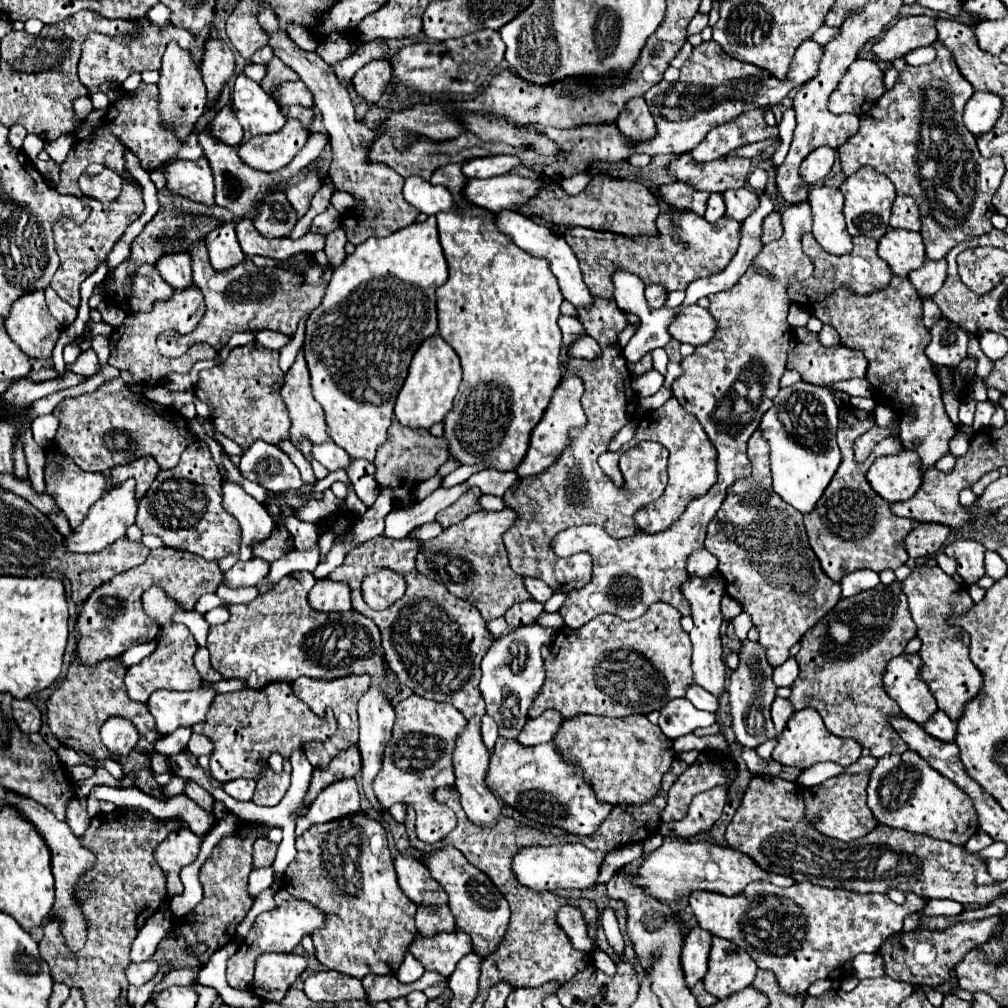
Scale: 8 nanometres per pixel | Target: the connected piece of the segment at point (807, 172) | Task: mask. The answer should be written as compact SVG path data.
M820 146L814 152L806 156L806 160L800 166L800 174L806 180L806 184L812 184L816 180L822 180L834 164L834 150L828 146Z

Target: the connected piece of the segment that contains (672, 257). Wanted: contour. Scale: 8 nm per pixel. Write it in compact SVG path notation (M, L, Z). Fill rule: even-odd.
M662 210L656 220L658 234L654 236L622 236L614 232L596 232L590 228L572 228L564 240L580 260L584 284L598 298L612 298L612 274L616 270L632 270L646 286L660 284L668 292L686 290L696 278L706 278L722 272L734 258L740 240L740 222L720 218L710 224L692 210Z

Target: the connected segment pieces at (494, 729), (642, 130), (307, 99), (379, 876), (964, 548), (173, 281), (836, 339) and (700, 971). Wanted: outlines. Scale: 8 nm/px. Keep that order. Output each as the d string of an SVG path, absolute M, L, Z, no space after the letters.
M490 716L482 718L482 740L484 740L486 748L492 752L492 746L498 740L498 726L496 726L496 722Z
M632 98L616 120L618 130L630 140L648 140L654 136L656 126L644 98Z
M298 80L298 82L282 82L280 86L276 86L276 100L284 106L290 108L292 104L302 104L312 108L312 94L310 90Z
M364 812L348 818L336 818L336 822L310 826L302 836L296 838L296 850L296 860L288 866L282 886L294 898L310 900L328 914L326 926L312 934L316 958L328 966L328 970L354 978L364 978L366 974L396 974L406 946L416 938L414 914L418 906L404 896L396 882L396 870L388 850L384 826Z
M954 540L944 548L946 556L956 560L956 570L966 584L974 584L984 576L984 544L978 540Z
M186 252L162 256L160 262L156 262L156 270L174 290L186 290L194 284L192 282L192 258Z
M826 324L826 326L820 330L818 340L822 342L822 346L838 346L838 344L840 344L840 336L836 334L836 330L834 330L830 324Z
M694 926L686 938L682 948L682 968L686 976L686 984L692 988L698 980L704 978L708 970L708 954L712 946L712 934L700 926Z

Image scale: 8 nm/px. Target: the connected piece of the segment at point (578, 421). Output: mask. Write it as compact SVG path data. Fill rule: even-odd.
M566 372L562 376L562 382L556 386L554 394L552 394L552 400L550 400L550 406L548 410L544 412L542 416L542 422L534 428L532 432L532 438L530 438L530 448L528 448L528 454L524 456L522 464L516 468L518 476L524 478L524 476L534 476L534 474L540 474L544 470L548 470L548 466L552 466L552 462L556 462L556 458L564 452L564 448L568 446L568 434L572 428L584 428L588 418L582 410L582 404L580 404L580 398L584 394L584 384L582 384L582 378L576 374L576 372Z

